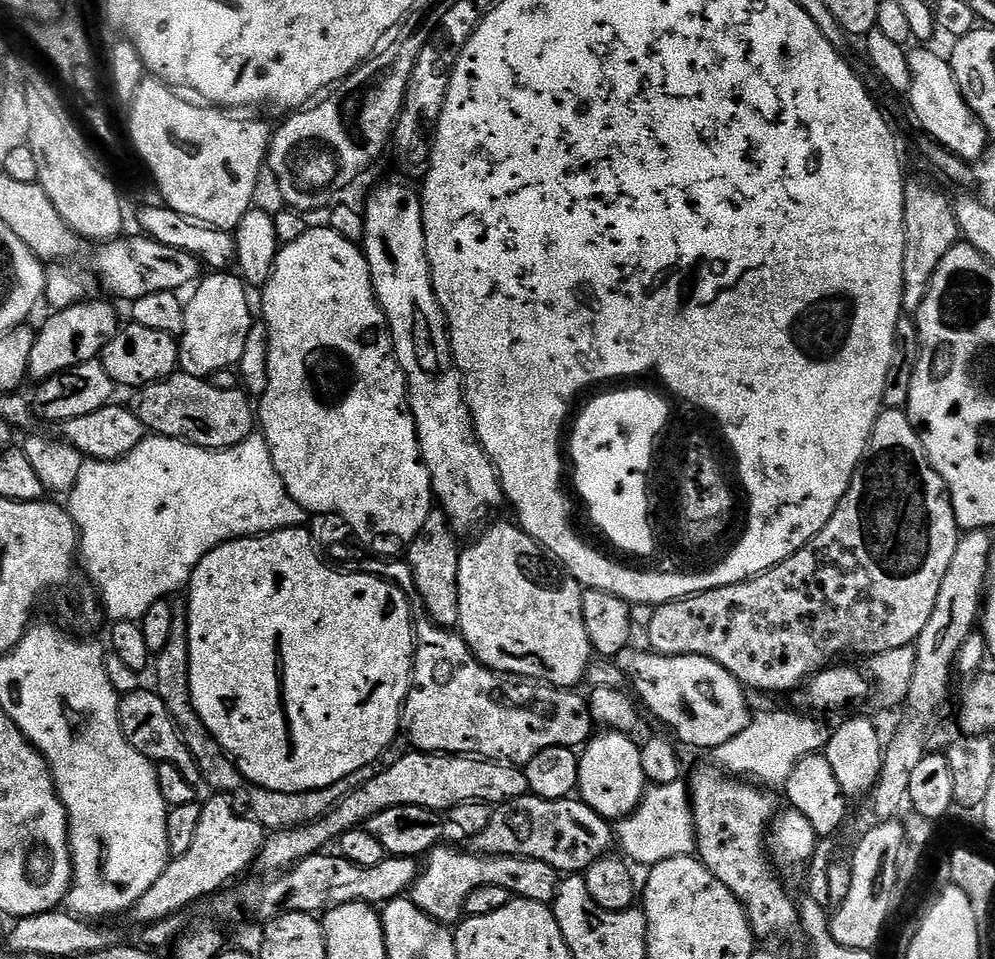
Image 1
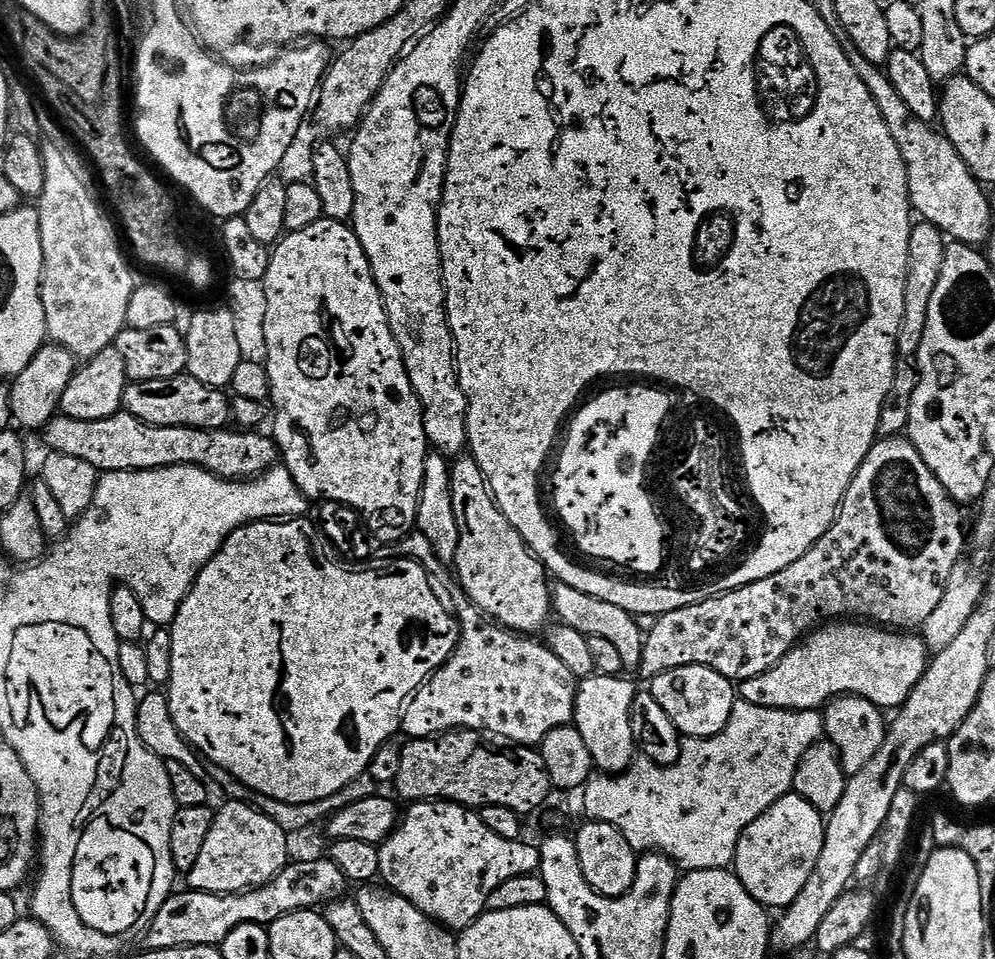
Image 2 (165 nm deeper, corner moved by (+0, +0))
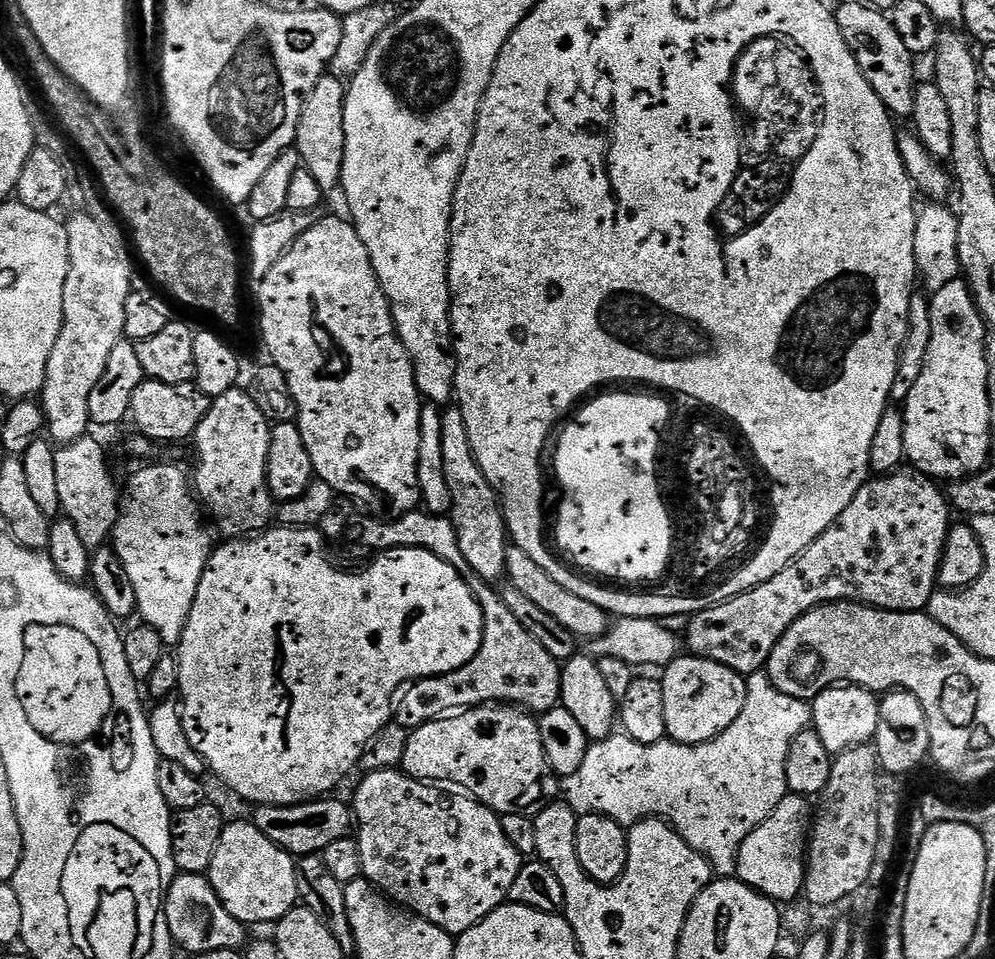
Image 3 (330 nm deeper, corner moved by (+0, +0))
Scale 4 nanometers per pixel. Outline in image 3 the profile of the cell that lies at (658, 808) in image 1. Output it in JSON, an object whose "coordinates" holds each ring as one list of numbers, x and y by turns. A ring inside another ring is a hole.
{"coordinates":[[767,671,753,672,751,676,747,677,747,682,746,702,742,706,742,714,738,714,738,718,734,718,734,722,730,722,730,726,726,730,719,732,712,740,707,740,701,744,680,744,676,740,665,738,659,740,656,744,643,744,629,736,613,734,607,736,604,740,589,743,586,758,582,758,582,766,578,766,578,770,574,770,574,774,563,777,563,803,572,807,577,817,590,815,593,812,596,815,605,815,606,818,613,819,614,822,623,826,631,826,637,824,640,820,647,820,649,818,667,820,672,825,672,829,691,848,698,850,698,854,702,854,711,862,713,873,717,877,735,877,737,875,736,863,739,860,739,850,747,836,760,824,766,822,771,812,782,802,784,796,789,793,788,783,786,782,786,754,790,754,790,742,794,742,794,738,798,738,798,734,809,731,812,723,811,703,807,700,792,698,790,694,782,694,782,690,778,690,778,686,774,686,774,682,770,682]]}

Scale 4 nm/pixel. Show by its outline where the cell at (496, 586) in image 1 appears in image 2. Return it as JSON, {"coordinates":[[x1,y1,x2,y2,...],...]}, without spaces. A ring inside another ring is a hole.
{"coordinates":[[461,454,451,461,451,465,450,494,454,498,454,518,458,518,458,554,454,565,456,579,472,599,474,606,481,608,485,616,495,620,503,628,521,634,543,633,553,615,549,573,540,559,528,549,518,530,510,526,506,514,502,514,482,474,482,466,478,466,474,457,471,454]]}

